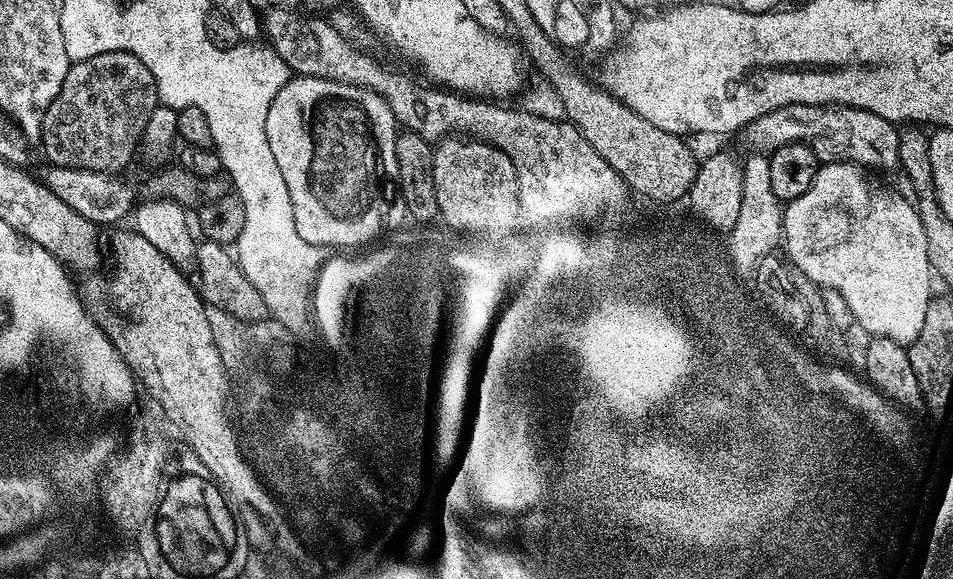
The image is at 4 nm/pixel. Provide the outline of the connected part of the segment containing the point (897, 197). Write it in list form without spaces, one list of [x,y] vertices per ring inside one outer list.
[[[828,162],[817,169],[806,192],[789,201],[783,209],[783,233],[789,258],[806,276],[826,289],[836,291],[844,299],[843,307],[856,324],[864,320],[864,288],[872,288],[868,296],[888,296],[888,320],[884,320],[884,328],[876,328],[873,336],[887,336],[898,345],[907,345],[919,337],[926,316],[925,308],[934,292],[934,273],[932,263],[928,261],[926,234],[911,199],[904,200],[902,193],[883,188],[864,175],[866,172],[861,165],[843,162]]]

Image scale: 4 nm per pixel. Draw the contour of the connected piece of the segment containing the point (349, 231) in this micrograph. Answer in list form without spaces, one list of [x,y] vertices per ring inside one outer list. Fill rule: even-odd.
[[[293,75],[282,86],[282,90],[278,90],[278,94],[274,94],[274,102],[270,102],[270,114],[266,114],[266,142],[270,142],[270,150],[274,153],[274,162],[278,162],[278,170],[282,170],[282,178],[286,178],[286,190],[290,190],[290,202],[294,206],[296,229],[298,234],[302,234],[302,238],[306,242],[318,244],[321,248],[335,250],[350,248],[355,250],[373,243],[389,230],[396,230],[401,227],[399,224],[406,220],[406,213],[404,211],[404,199],[400,197],[400,186],[396,182],[394,142],[396,141],[397,131],[396,119],[390,108],[386,106],[386,102],[382,98],[378,98],[378,94],[374,94],[368,88],[350,86],[326,78]]]

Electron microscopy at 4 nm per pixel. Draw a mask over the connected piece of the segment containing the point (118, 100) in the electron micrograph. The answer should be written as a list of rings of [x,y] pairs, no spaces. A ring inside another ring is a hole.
[[[107,52],[94,54],[94,58],[75,61],[66,74],[66,82],[62,82],[62,90],[58,90],[58,98],[50,102],[44,115],[39,143],[44,144],[44,156],[49,165],[57,164],[67,168],[81,168],[109,174],[123,173],[123,168],[138,152],[138,145],[143,141],[146,122],[150,122],[150,114],[160,104],[160,95],[154,82],[154,74],[133,52]]]

